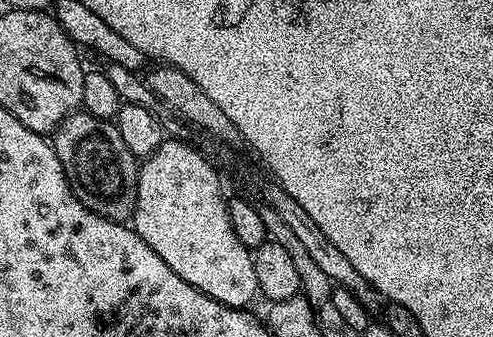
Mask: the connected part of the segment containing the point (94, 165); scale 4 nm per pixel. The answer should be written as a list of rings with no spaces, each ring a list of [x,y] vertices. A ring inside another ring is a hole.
[[[78,110],[57,125],[51,143],[71,190],[83,207],[108,220],[125,222],[132,217],[137,201],[139,160],[123,142],[116,123]]]

